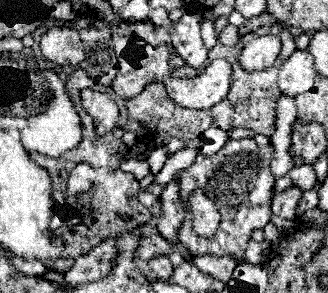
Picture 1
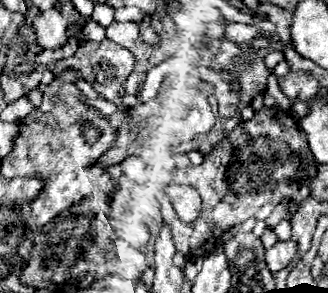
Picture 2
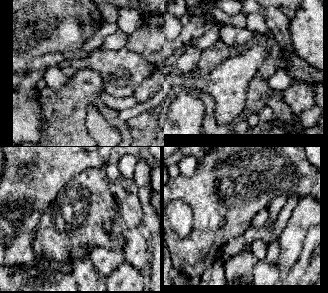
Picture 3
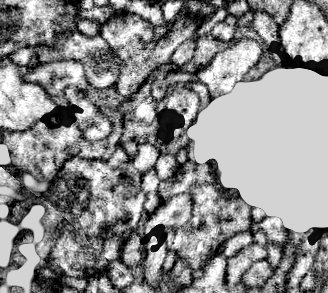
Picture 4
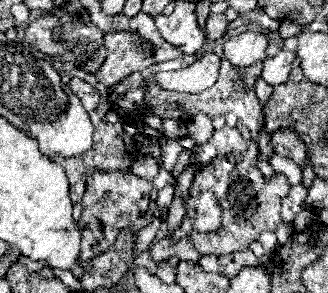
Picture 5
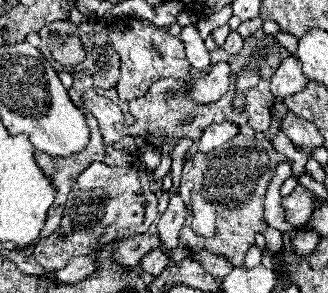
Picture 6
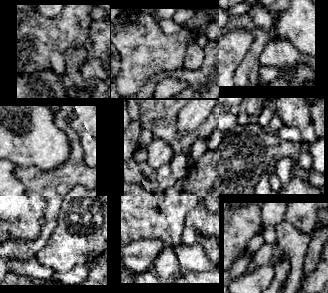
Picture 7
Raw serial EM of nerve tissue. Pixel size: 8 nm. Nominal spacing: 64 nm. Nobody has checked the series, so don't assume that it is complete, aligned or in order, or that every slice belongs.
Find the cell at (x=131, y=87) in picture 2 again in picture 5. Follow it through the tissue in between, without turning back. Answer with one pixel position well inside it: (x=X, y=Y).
(x=124, y=60)

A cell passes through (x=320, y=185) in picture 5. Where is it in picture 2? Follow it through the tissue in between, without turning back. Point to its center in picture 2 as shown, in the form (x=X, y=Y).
(x=326, y=143)

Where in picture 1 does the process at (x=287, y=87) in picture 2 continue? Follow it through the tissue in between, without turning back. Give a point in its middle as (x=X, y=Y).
(x=309, y=142)

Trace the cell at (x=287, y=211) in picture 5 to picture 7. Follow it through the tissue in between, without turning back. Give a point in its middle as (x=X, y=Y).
(x=301, y=209)

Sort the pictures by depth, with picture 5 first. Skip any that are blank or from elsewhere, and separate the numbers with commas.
5, 1, 6, 7, 4, 3, 2

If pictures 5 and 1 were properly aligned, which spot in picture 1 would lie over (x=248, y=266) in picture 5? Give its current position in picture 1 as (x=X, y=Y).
(x=242, y=259)

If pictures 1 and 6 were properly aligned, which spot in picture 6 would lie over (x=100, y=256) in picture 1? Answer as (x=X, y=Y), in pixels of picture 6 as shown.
(x=94, y=259)

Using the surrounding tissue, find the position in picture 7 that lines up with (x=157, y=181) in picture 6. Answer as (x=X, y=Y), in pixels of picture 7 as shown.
(x=165, y=171)

